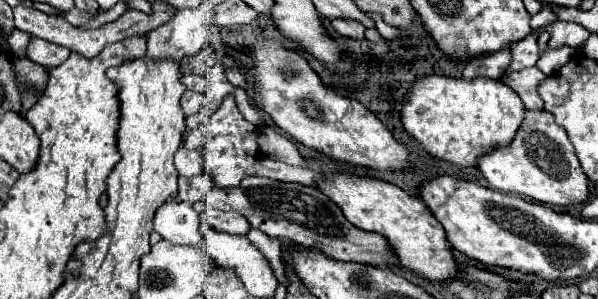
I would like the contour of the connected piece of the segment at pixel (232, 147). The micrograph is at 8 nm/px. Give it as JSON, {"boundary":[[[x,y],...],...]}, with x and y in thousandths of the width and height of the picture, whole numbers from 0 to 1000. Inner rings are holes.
{"boundary":[[[380,318],[370,344],[370,358],[349,391],[349,405],[336,411],[329,431],[323,431],[309,465],[313,498],[326,498],[339,518],[343,538],[343,579],[353,592],[360,625],[393,625],[410,592],[426,585],[426,545],[433,532],[430,498],[430,425],[410,405],[410,391],[400,378],[393,351],[393,324]]]}

